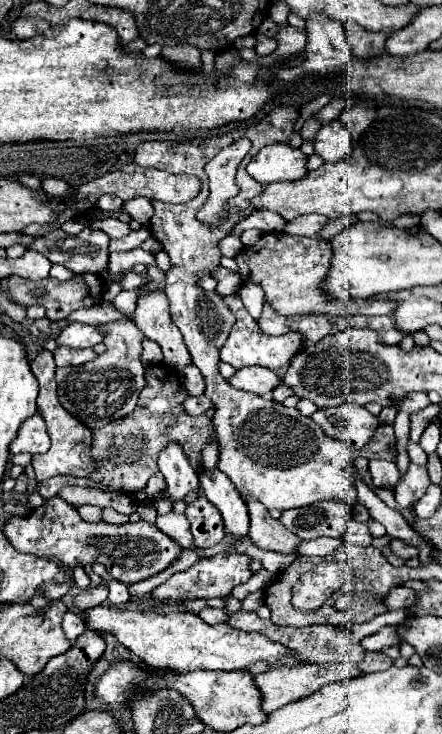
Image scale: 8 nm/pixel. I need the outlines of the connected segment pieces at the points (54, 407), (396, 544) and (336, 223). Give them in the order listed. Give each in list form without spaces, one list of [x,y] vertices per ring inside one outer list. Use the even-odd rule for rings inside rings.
[[[42,350],[40,356],[30,364],[38,384],[40,384],[40,392],[38,392],[38,410],[42,412],[46,424],[48,424],[48,434],[52,440],[52,448],[46,454],[36,454],[32,458],[32,466],[36,472],[36,480],[44,482],[52,476],[58,474],[70,474],[70,476],[84,476],[88,478],[94,472],[94,458],[90,456],[90,448],[92,448],[92,430],[86,428],[80,420],[74,420],[74,416],[70,416],[70,412],[66,412],[56,396],[56,380],[54,380],[54,372],[56,372],[56,364],[54,364],[54,356],[48,350]]]
[[[392,538],[389,547],[392,548],[392,552],[394,552],[396,556],[400,556],[400,558],[404,560],[418,556],[418,550],[416,550],[416,548],[410,548],[410,544],[402,544],[402,540],[394,540],[394,538]]]
[[[354,215],[330,220],[330,222],[326,224],[326,228],[322,230],[322,234],[318,234],[318,236],[316,236],[316,240],[326,240],[326,242],[330,242],[338,232],[342,232],[344,228],[348,228],[351,224],[357,222],[357,220],[357,217]]]

